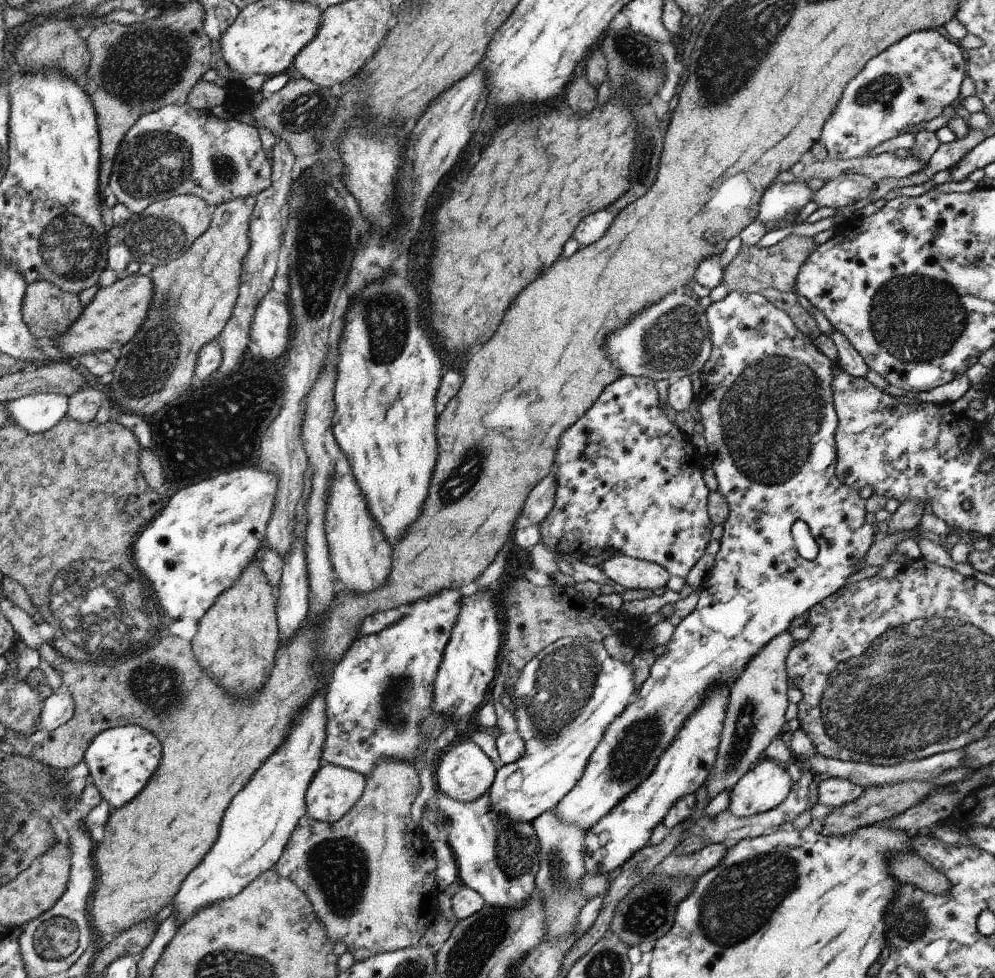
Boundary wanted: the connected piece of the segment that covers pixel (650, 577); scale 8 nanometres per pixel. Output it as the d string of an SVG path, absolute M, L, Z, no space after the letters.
M614 555L602 562L599 569L628 590L656 590L667 587L671 575L658 563L636 559L628 555Z

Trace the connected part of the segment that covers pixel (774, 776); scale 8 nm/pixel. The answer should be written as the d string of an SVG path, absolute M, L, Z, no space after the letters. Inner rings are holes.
M764 760L746 772L731 788L728 810L738 818L772 810L784 802L792 784L785 764Z

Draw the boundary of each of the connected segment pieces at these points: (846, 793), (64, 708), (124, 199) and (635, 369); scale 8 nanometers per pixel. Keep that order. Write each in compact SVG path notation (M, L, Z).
M821 778L818 785L818 804L825 808L838 808L854 802L863 792L863 787L844 778Z
M63 689L53 692L43 701L42 712L40 712L40 718L36 724L36 738L66 724L74 713L75 700L72 700L70 693Z
M186 101L182 106L170 105L143 115L127 132L115 156L110 188L117 200L130 212L146 211L152 203L173 196L193 194L213 207L236 198L256 196L271 183L271 159L264 152L262 134L255 125L242 123L232 117L220 120L214 114L192 108Z
M672 292L666 298L662 298L660 302L642 310L638 316L628 320L618 330L610 332L606 338L606 350L610 354L612 364L618 366L618 371L622 372L622 375L646 376L653 381L666 379L671 382L690 376L694 372L702 371L711 355L712 340L706 312L696 296Z

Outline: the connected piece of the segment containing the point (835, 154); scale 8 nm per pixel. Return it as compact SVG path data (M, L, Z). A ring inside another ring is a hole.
M925 30L925 31L914 31L912 34L905 36L900 42L893 44L890 48L887 48L882 54L878 54L866 63L866 66L862 68L862 72L858 72L844 88L842 98L838 102L838 106L834 108L832 116L828 118L828 122L824 124L824 130L822 130L822 136L820 142L824 144L828 152L828 158L830 160L854 160L856 158L866 157L866 154L870 154L878 144L890 140L890 138L896 138L899 134L902 134L904 130L912 128L912 126L918 126L918 124L924 124L936 116L940 116L944 112L944 108L952 106L960 94L960 85L964 82L967 74L967 64L964 60L964 54L958 44L954 44L948 39L948 36L943 30Z

